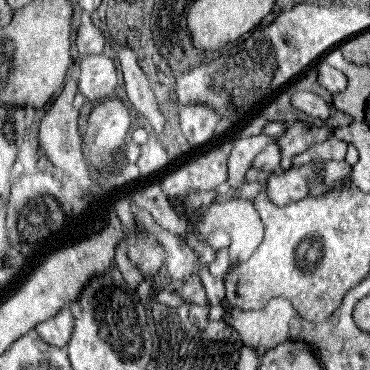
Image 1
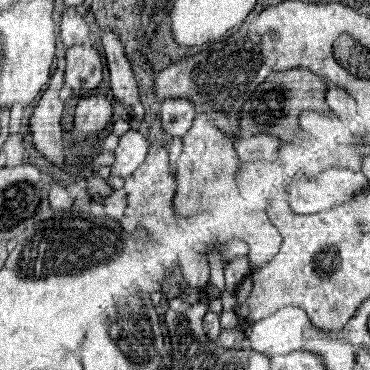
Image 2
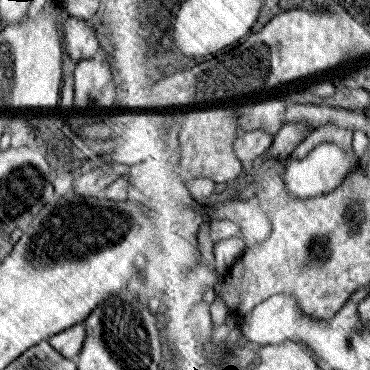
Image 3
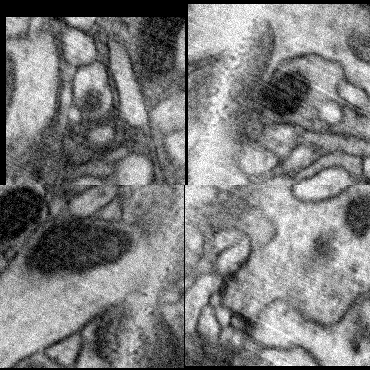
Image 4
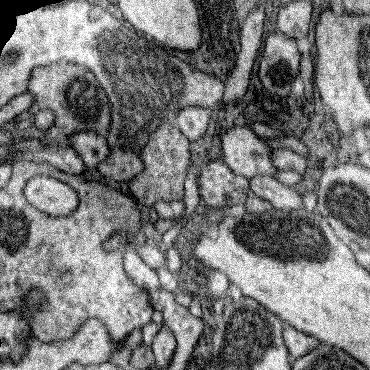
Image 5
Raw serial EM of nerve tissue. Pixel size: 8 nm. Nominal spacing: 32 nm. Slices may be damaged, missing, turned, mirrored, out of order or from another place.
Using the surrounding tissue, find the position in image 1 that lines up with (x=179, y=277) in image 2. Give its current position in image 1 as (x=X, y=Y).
(x=164, y=270)

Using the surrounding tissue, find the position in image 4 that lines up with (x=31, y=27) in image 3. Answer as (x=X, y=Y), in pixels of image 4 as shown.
(x=31, y=39)

